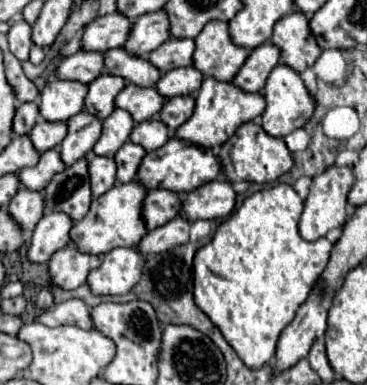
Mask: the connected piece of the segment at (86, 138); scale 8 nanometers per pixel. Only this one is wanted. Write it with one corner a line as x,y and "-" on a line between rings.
82,110
80,114
72,116
66,122
66,126
68,126
68,134
60,144
60,158
66,166
72,166
76,160
84,158
92,150
92,146
100,138
102,122

